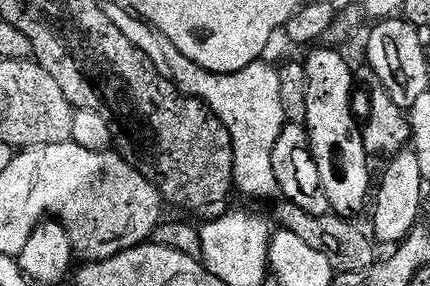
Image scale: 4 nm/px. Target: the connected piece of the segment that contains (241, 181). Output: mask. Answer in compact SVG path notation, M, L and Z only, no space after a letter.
M162 42L160 49L168 62L169 79L174 81L178 91L207 104L216 114L218 124L230 136L230 146L234 151L235 189L258 200L265 196L277 197L279 191L276 174L272 174L272 150L276 138L280 138L288 123L280 94L279 69L267 62L259 62L237 70L211 70L184 58L176 46Z

